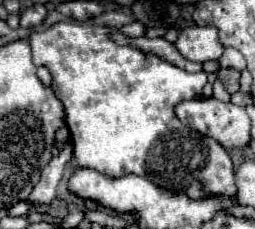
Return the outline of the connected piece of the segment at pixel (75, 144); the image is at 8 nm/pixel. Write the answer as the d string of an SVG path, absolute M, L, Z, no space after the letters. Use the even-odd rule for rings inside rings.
M58 22L44 32L28 36L36 66L46 66L52 74L52 90L66 112L66 126L78 166L94 168L100 174L118 178L124 174L146 176L158 186L170 190L186 190L194 180L204 184L206 194L224 194L234 198L234 164L228 152L212 138L186 128L174 116L174 106L182 100L202 96L206 84L204 72L186 72L156 54L142 52L132 46L120 46L112 40L110 26Z

